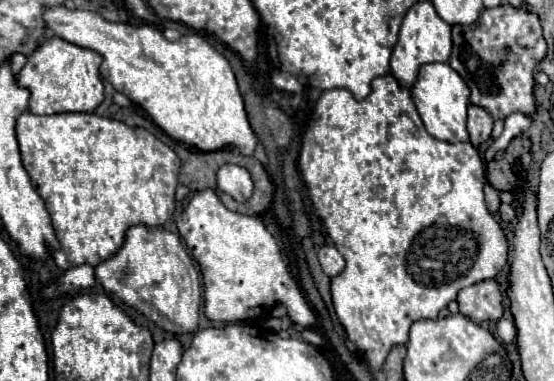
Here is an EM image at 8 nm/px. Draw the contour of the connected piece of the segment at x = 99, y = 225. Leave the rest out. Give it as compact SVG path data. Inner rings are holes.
M27 110L17 118L17 142L31 184L51 214L51 224L61 244L61 248L51 250L51 256L61 270L79 264L97 266L117 252L129 226L163 226L169 214L173 214L177 172L181 162L167 144L143 128L129 128L123 122L101 118L97 114L65 112L37 116Z

